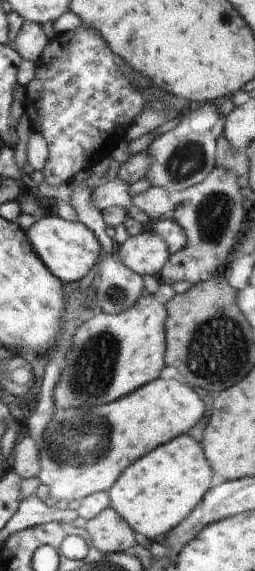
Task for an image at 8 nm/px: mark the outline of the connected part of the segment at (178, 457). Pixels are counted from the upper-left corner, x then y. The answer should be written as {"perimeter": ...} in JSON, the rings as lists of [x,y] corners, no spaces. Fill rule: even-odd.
{"perimeter":[[[186,434],[179,435],[136,460],[123,471],[123,474],[120,474],[107,491],[110,507],[131,527],[132,531],[144,534],[147,539],[154,539],[170,533],[202,503],[203,497],[211,490],[210,482],[213,474],[201,444]]]}

